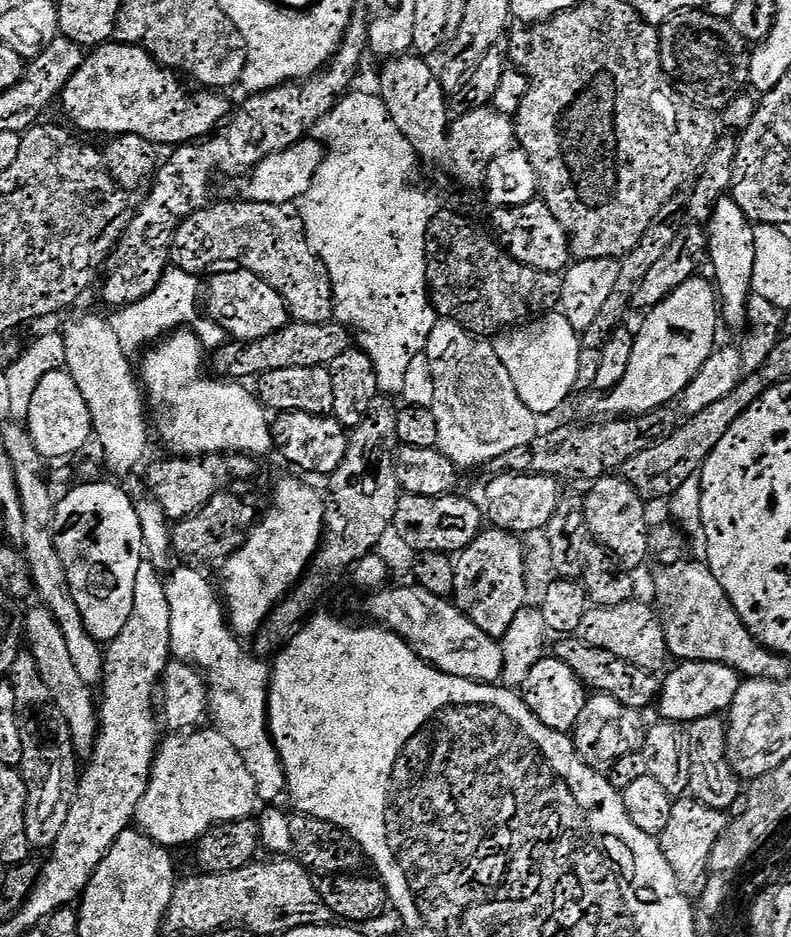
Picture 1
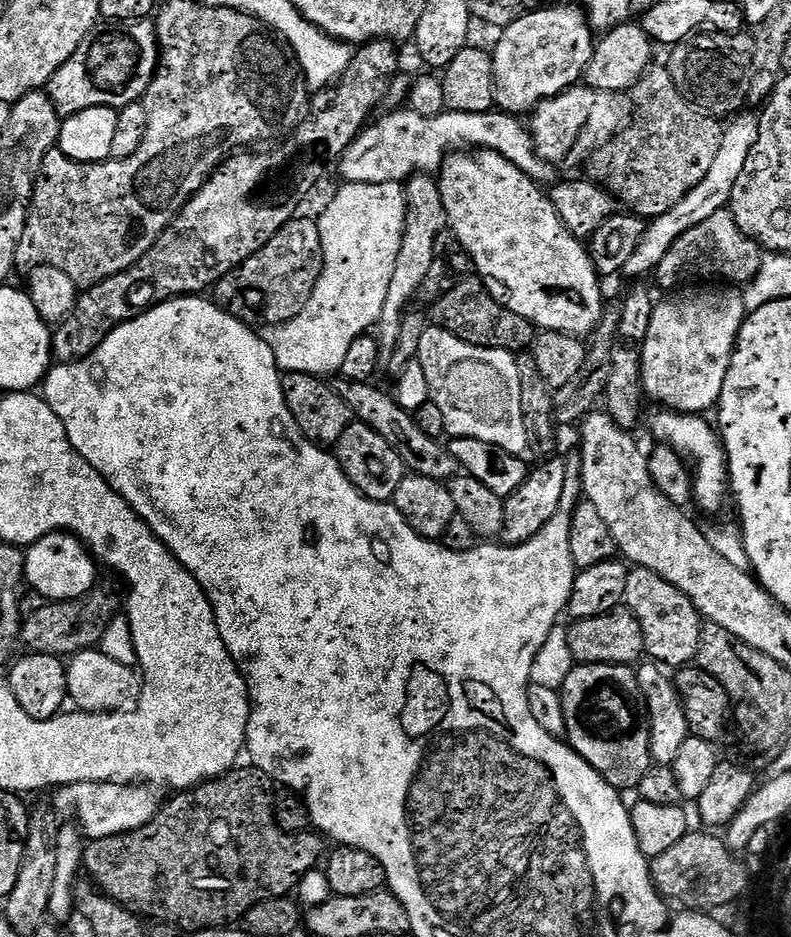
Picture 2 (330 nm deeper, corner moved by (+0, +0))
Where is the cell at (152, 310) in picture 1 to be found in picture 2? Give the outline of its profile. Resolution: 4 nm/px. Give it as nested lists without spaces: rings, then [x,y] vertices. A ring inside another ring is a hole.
[[[345,183],[336,192],[336,197],[328,204],[328,209],[318,216],[320,225],[320,241],[322,242],[322,263],[320,265],[320,277],[306,302],[306,306],[294,318],[285,323],[265,325],[260,332],[263,341],[270,347],[271,353],[276,359],[276,366],[281,373],[304,372],[307,376],[327,376],[339,373],[342,362],[346,362],[346,350],[359,336],[365,335],[380,319],[383,303],[386,302],[387,288],[390,286],[391,275],[394,274],[395,262],[398,259],[399,247],[402,246],[403,228],[407,216],[407,198],[405,196],[405,185],[403,183]]]

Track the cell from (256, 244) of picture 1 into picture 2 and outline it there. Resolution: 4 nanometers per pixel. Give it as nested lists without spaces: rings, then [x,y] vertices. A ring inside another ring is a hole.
[[[293,218],[283,224],[262,250],[237,268],[231,268],[214,285],[215,303],[249,326],[285,323],[297,316],[318,282],[322,263],[319,223],[315,219],[300,219]]]

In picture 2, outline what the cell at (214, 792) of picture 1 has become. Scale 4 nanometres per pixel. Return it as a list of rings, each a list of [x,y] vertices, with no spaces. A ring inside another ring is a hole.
[[[66,784],[55,793],[54,807],[57,813],[76,811],[78,827],[88,840],[97,840],[107,836],[121,836],[123,832],[133,832],[136,828],[146,826],[158,811],[156,796],[151,787],[130,784]]]

